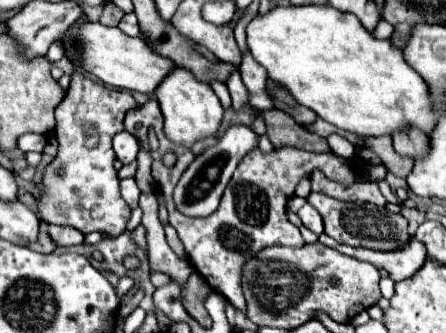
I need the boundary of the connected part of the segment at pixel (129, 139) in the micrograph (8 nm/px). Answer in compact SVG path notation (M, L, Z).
M121 131L121 133L117 133L117 135L113 137L113 149L115 149L117 159L119 159L123 165L133 163L137 157L137 151L139 151L135 137L133 137L131 133L127 133L127 131Z

